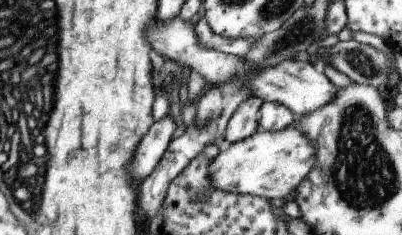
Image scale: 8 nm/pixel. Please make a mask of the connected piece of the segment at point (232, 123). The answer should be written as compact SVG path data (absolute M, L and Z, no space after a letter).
M247 97L229 118L222 138L227 142L237 143L253 135L258 126L261 104L258 97Z

